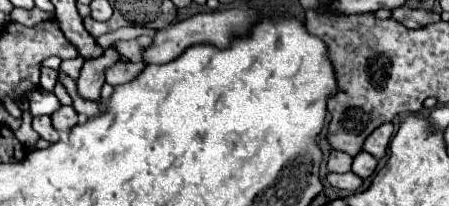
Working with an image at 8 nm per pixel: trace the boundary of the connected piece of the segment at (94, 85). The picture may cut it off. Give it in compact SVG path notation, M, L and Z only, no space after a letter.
M109 47L101 57L87 59L85 65L81 67L81 75L77 79L79 95L89 101L99 101L101 87L105 83L105 71L107 71L107 67L111 67L117 61L119 61L119 53L113 47Z

